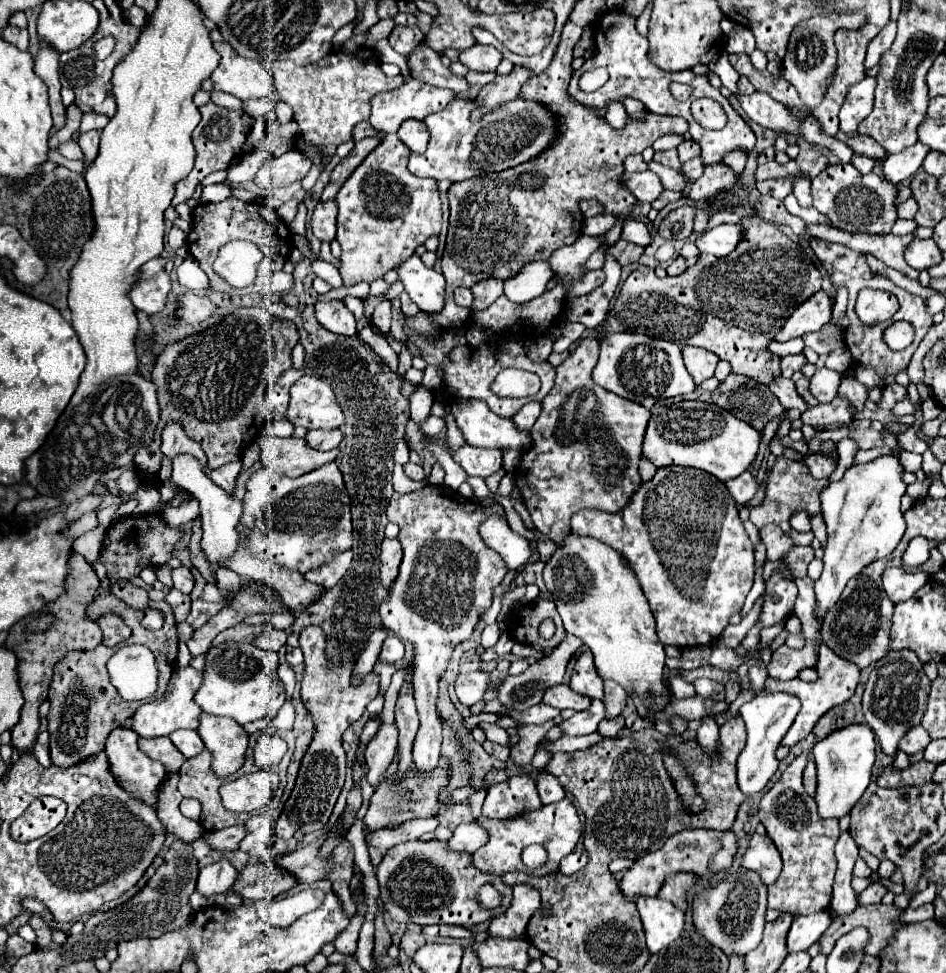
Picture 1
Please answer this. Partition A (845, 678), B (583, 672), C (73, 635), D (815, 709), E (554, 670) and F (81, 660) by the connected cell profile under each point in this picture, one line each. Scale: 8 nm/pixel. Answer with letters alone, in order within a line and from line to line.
A D
B
C
E
F

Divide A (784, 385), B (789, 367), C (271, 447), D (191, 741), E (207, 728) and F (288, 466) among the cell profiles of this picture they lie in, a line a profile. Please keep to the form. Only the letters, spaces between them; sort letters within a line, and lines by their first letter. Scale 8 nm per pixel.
A
B
C F
D
E

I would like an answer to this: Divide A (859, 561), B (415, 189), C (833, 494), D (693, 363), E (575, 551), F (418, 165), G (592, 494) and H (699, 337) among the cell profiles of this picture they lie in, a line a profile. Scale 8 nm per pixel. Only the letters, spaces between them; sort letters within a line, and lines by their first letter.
A C
B
D
E
F
G
H

